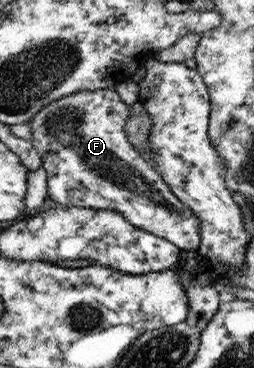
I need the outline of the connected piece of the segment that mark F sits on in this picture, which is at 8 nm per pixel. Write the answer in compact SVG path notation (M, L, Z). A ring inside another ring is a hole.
M108 88L61 97L36 113L28 124L32 145L40 154L47 174L48 196L57 205L82 207L87 212L90 209L118 210L132 225L170 241L182 251L198 249L203 239L200 217L182 199L176 198L163 175L136 149L128 137L128 114L129 106L120 100L115 89Z

